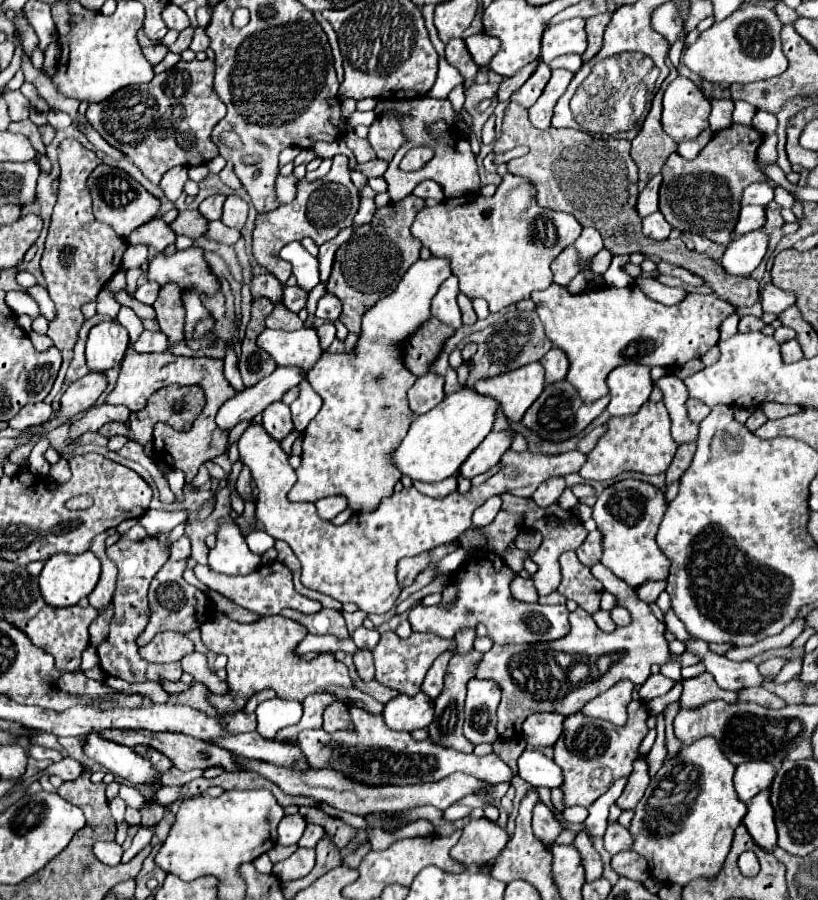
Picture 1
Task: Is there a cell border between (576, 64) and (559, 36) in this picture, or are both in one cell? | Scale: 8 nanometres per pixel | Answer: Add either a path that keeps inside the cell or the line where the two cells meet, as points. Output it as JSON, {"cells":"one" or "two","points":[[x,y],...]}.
{"cells":"two","points":[[548,64],[552,60],[565,54],[581,55]]}

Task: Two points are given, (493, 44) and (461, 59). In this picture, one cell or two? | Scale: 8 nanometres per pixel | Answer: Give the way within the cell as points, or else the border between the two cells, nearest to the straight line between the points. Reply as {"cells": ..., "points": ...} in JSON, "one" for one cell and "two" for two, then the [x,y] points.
{"cells":"two","points":[[464,40],[467,51],[469,51],[469,53],[472,55],[473,61],[479,67]]}

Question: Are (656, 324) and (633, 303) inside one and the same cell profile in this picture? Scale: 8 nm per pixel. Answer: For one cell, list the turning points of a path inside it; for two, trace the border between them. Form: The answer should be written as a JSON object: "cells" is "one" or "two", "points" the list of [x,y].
{"cells":"one","points":[[639,317]]}

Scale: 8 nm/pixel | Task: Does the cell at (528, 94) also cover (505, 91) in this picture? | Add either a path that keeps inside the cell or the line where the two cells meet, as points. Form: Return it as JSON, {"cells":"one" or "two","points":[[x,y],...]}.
{"cells":"two","points":[[510,99],[511,95],[518,91],[525,84],[525,81],[537,70],[540,61]]}

